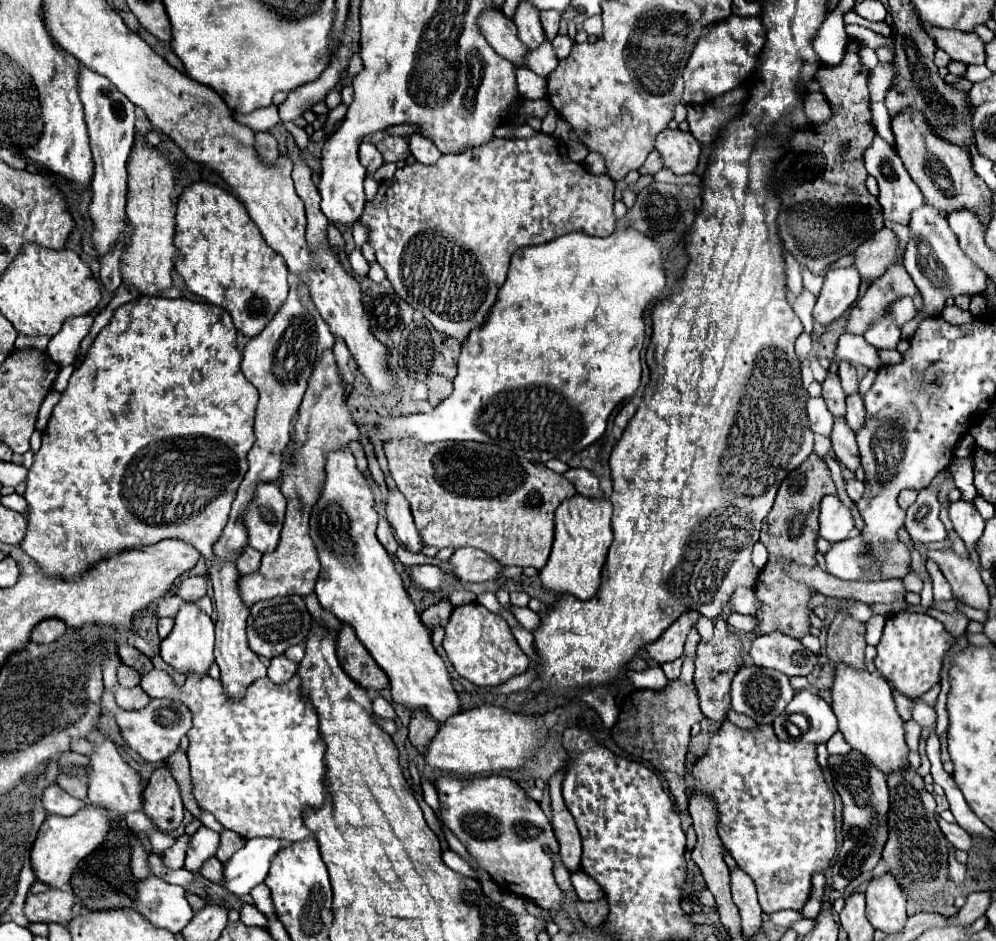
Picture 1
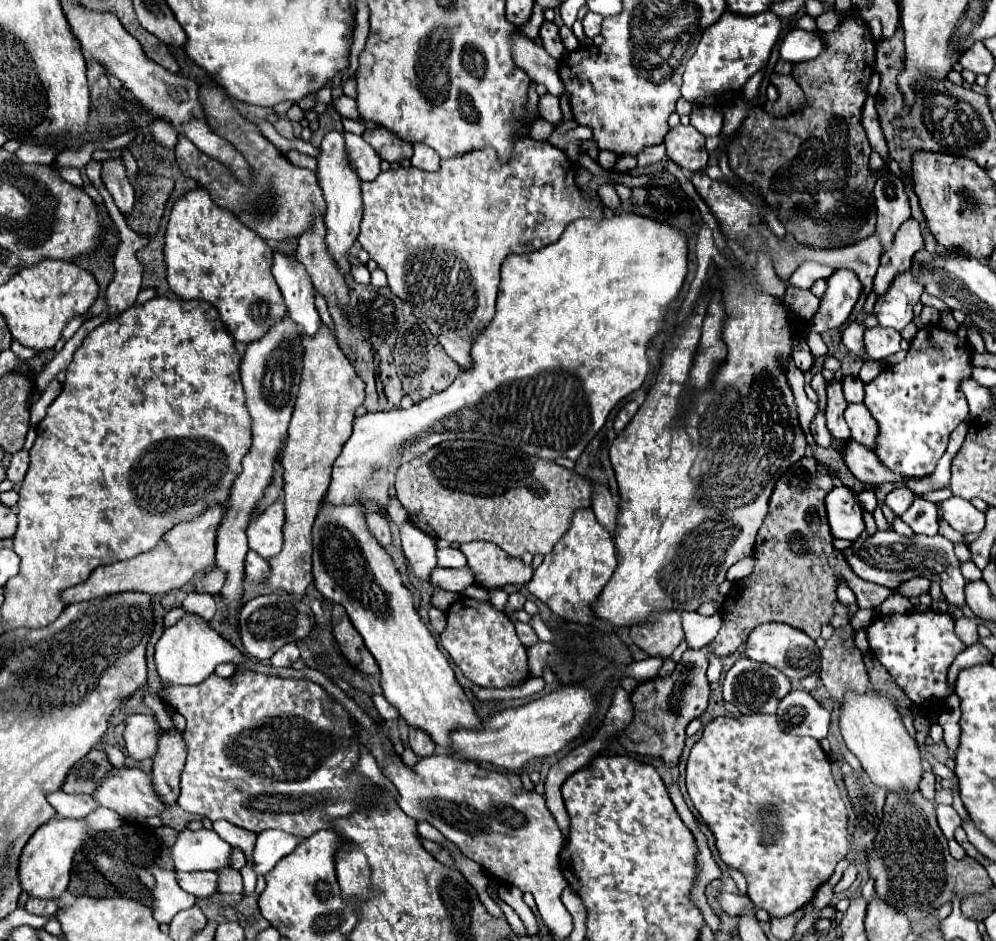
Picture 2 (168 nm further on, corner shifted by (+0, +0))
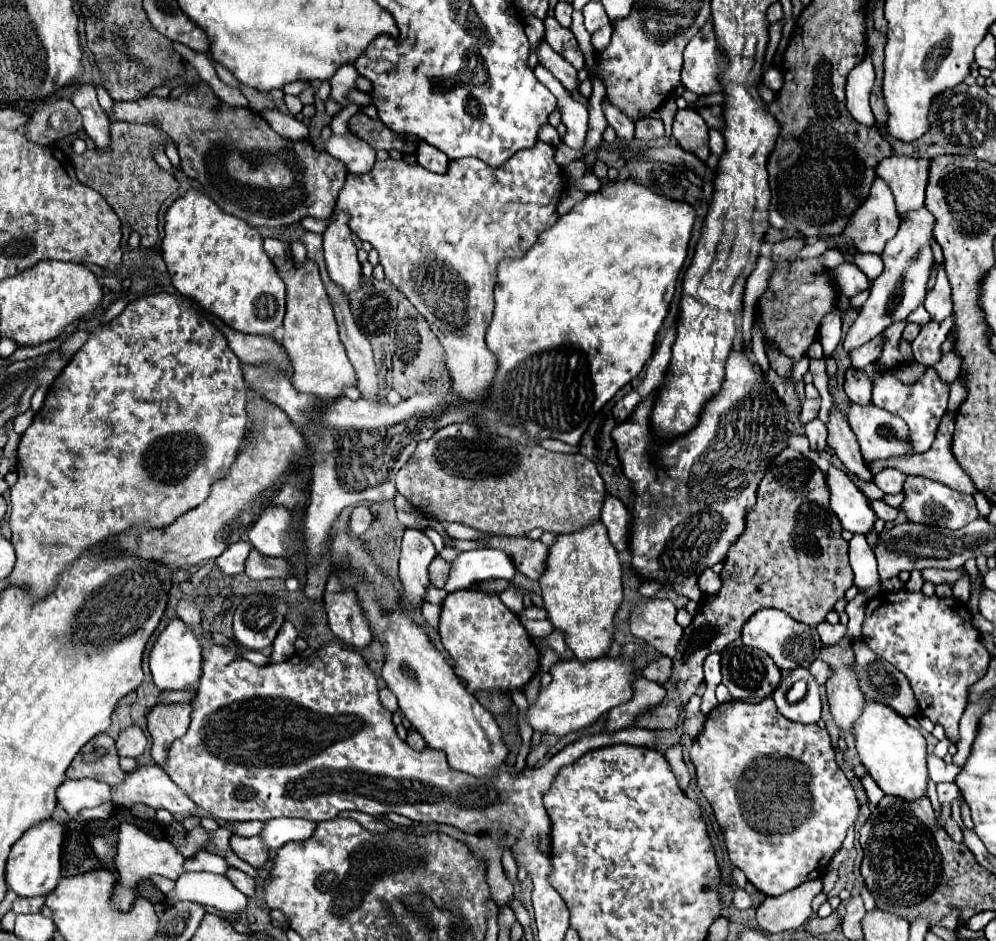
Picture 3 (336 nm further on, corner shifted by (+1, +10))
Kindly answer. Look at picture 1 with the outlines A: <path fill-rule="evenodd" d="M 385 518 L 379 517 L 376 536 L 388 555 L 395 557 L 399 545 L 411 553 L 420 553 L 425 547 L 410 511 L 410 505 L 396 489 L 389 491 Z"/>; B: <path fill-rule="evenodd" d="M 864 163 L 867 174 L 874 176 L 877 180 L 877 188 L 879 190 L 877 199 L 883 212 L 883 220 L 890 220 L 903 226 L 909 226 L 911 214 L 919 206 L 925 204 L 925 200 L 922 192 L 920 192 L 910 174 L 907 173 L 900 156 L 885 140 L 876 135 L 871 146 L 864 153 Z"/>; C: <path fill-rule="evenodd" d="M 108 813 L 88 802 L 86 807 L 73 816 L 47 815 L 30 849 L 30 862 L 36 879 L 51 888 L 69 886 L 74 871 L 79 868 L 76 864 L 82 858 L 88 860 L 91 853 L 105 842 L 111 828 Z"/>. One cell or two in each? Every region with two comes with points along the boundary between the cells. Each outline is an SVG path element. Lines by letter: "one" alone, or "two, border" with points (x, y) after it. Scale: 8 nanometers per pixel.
A: two, border (384, 519), (389, 523), (394, 537), (400, 544)
B: one
C: one

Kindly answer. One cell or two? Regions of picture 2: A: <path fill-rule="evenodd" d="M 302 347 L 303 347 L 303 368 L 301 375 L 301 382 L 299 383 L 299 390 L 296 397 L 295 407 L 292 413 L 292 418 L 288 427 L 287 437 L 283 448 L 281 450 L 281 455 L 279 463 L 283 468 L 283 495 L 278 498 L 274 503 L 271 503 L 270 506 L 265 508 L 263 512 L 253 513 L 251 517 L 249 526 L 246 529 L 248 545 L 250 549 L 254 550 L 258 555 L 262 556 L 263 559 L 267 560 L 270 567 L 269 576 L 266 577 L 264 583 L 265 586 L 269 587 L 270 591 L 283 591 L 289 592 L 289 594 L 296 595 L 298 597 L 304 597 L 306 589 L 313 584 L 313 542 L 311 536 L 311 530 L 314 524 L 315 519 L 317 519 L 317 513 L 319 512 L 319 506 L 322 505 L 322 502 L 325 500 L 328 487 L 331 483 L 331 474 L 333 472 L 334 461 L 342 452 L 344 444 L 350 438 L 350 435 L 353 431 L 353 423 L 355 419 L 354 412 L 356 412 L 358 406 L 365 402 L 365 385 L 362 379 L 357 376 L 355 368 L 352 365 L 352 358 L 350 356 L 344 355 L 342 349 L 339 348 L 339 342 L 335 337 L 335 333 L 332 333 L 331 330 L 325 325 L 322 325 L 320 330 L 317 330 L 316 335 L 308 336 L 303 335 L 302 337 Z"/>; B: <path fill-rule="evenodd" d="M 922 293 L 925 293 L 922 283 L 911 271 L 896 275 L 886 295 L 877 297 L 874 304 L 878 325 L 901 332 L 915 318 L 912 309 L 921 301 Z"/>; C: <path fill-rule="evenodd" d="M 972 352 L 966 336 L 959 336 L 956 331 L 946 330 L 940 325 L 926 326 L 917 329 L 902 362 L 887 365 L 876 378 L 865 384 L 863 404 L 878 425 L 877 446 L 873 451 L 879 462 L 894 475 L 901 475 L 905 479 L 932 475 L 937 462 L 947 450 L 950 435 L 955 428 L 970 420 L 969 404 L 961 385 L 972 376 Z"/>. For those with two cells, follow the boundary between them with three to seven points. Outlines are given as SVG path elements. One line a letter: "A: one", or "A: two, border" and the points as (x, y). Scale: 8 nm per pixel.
A: two, border (282, 496), (284, 523), (282, 527), (281, 549), (276, 555), (267, 560)
B: one
C: one

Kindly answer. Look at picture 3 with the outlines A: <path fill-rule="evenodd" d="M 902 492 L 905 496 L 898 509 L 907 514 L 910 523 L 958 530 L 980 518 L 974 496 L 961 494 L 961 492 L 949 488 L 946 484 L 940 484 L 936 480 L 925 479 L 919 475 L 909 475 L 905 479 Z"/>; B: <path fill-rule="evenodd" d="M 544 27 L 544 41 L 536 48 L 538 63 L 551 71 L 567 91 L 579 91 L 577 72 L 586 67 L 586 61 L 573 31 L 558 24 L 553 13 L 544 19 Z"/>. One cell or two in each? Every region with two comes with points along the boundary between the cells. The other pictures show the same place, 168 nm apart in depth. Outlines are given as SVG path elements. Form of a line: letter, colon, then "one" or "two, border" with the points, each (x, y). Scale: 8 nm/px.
A: one
B: two, border (544, 41), (561, 54), (578, 70)

